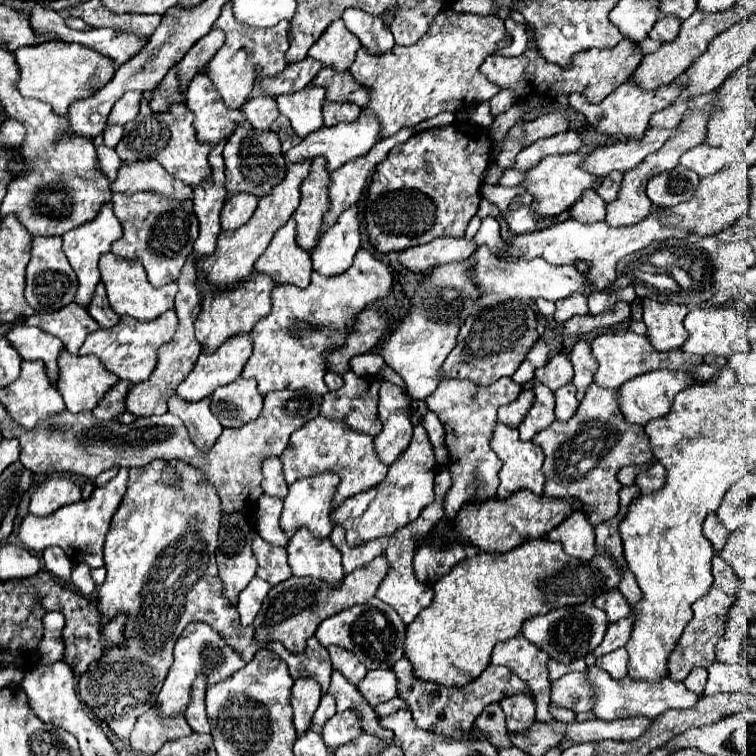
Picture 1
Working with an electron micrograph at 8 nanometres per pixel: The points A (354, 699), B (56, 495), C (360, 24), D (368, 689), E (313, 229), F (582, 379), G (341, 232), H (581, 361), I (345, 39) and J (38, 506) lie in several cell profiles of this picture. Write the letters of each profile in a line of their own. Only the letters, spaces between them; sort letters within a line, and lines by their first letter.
A
B J
C
D
E
F H
G
I

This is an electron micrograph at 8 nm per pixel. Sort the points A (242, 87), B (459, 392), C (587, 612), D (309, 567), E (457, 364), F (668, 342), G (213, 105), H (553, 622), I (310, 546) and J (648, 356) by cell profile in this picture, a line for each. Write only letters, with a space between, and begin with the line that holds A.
A
B
C H
D I
E
F
G
J

